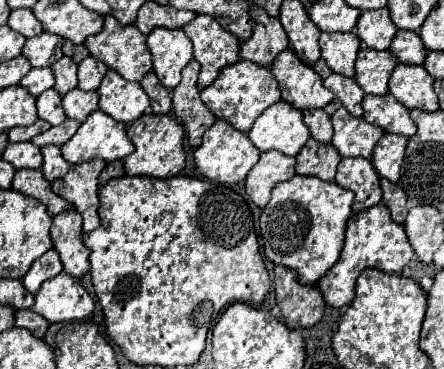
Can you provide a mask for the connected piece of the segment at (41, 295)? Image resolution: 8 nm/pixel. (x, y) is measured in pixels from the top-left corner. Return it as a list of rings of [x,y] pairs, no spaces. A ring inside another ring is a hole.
[[[62,272],[40,286],[32,310],[44,316],[48,324],[70,322],[88,318],[94,310],[94,300],[78,278]]]

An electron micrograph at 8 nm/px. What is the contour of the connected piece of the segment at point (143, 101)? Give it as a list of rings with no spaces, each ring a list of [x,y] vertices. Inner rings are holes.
[[[114,70],[106,72],[96,92],[100,96],[100,110],[122,124],[138,120],[150,106],[150,98],[142,90],[142,86],[138,82],[122,80],[122,76],[118,76],[118,72]]]

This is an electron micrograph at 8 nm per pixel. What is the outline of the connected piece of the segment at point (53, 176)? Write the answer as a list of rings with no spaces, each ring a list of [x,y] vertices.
[[[42,146],[42,156],[44,156],[44,164],[42,164],[42,174],[48,182],[54,182],[54,180],[60,180],[68,170],[70,170],[70,164],[62,158],[62,152],[60,152],[60,146]]]

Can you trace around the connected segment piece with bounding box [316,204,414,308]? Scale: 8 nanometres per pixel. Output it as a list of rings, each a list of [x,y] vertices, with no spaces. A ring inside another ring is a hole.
[[[376,204],[374,208],[368,208],[366,212],[354,214],[348,220],[346,226],[346,240],[344,240],[344,248],[340,252],[340,258],[336,260],[336,264],[318,280],[318,288],[322,290],[322,296],[326,300],[328,306],[332,308],[342,308],[346,304],[350,304],[354,300],[354,286],[356,286],[356,278],[362,270],[366,268],[376,268],[382,270],[386,274],[394,274],[400,276],[402,270],[410,264],[414,256],[414,250],[406,238],[406,232],[400,224],[394,224],[394,220],[390,218],[390,212],[384,204]]]

